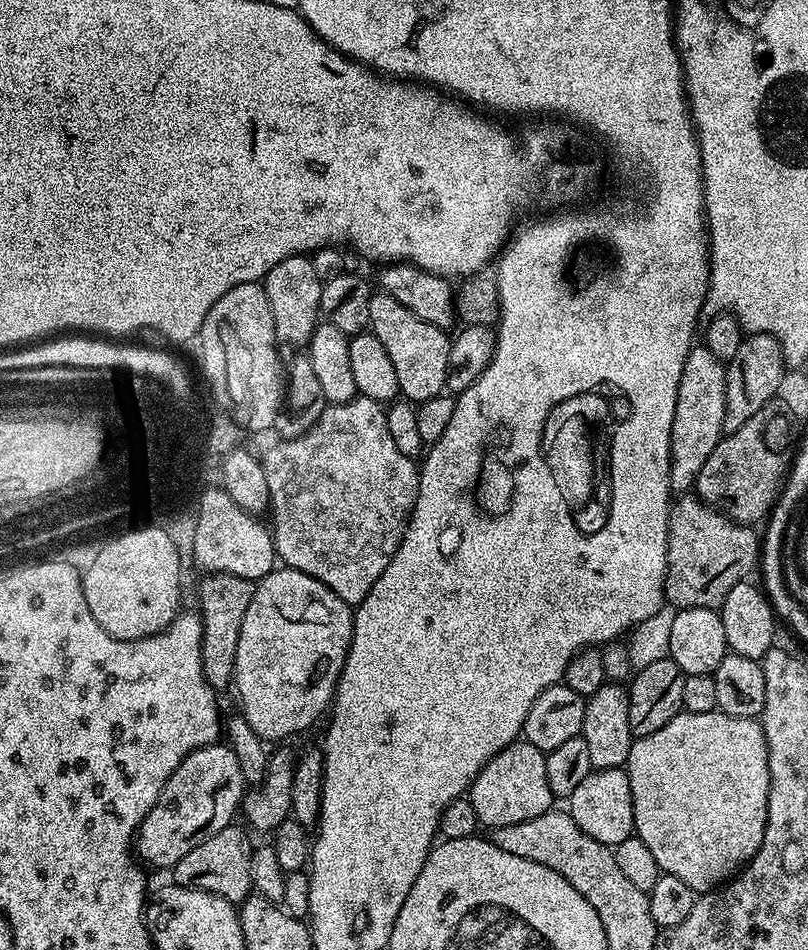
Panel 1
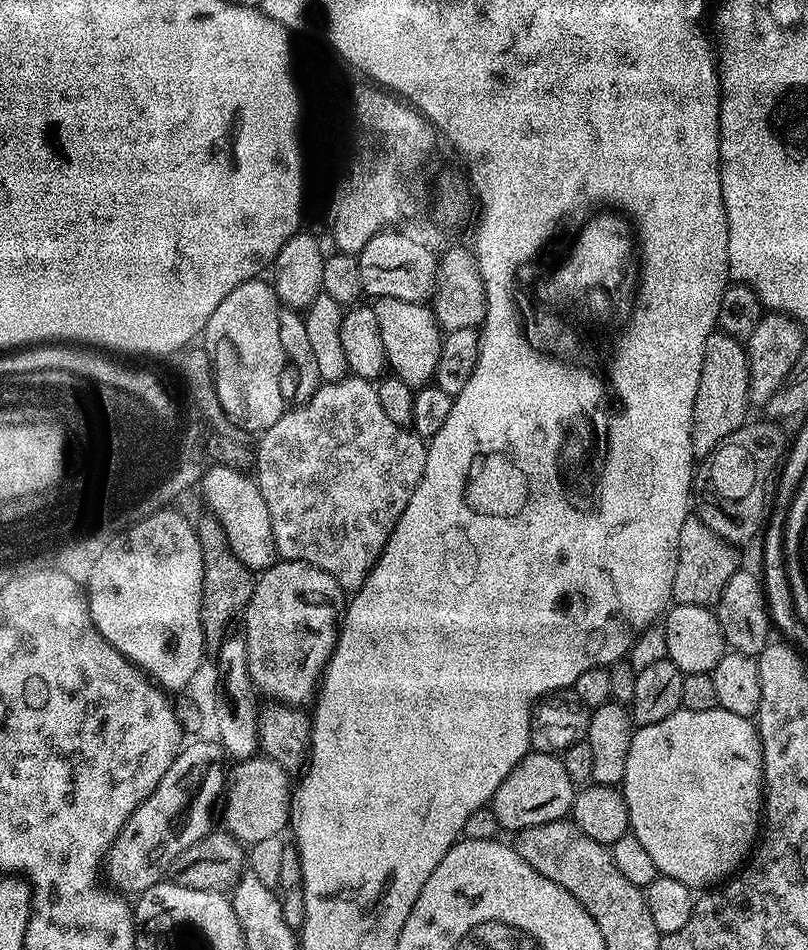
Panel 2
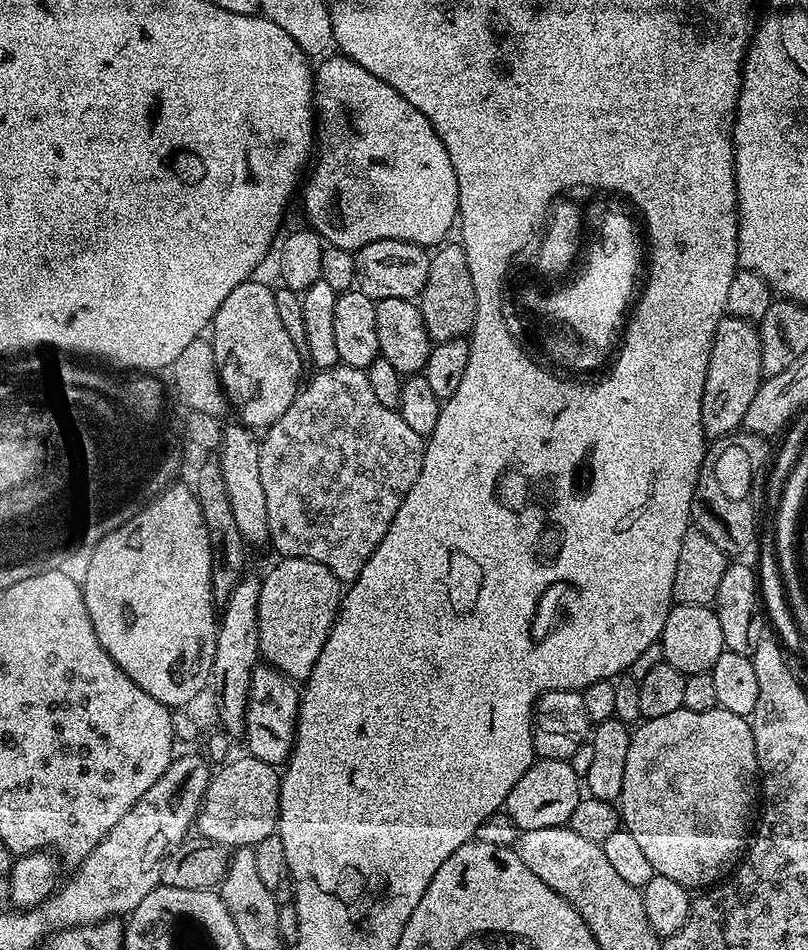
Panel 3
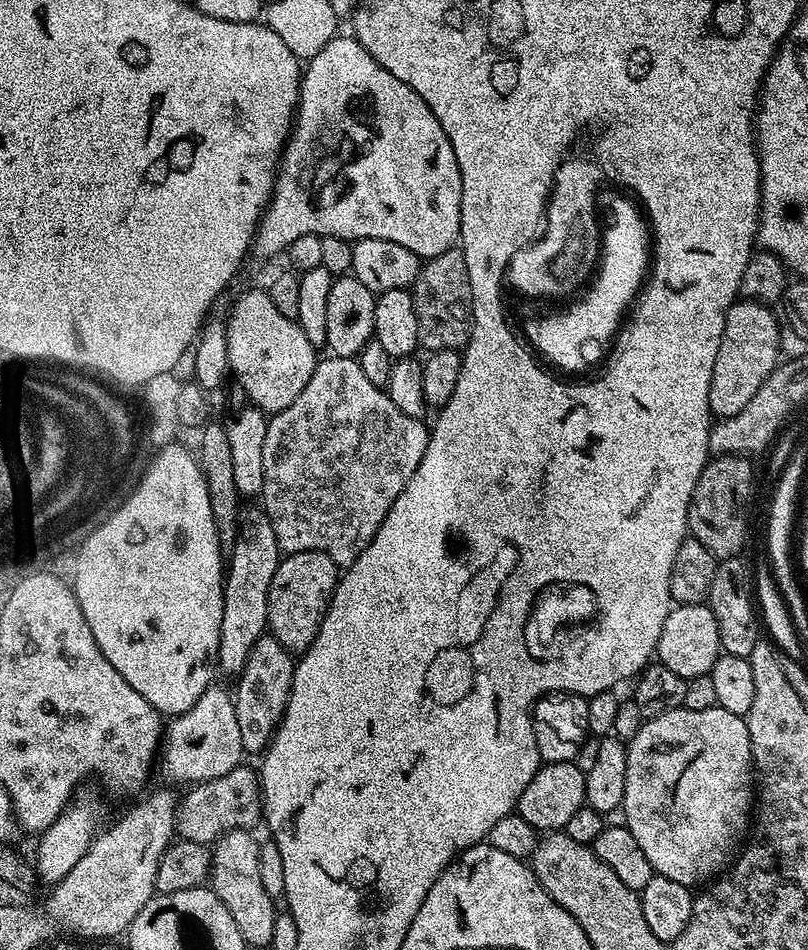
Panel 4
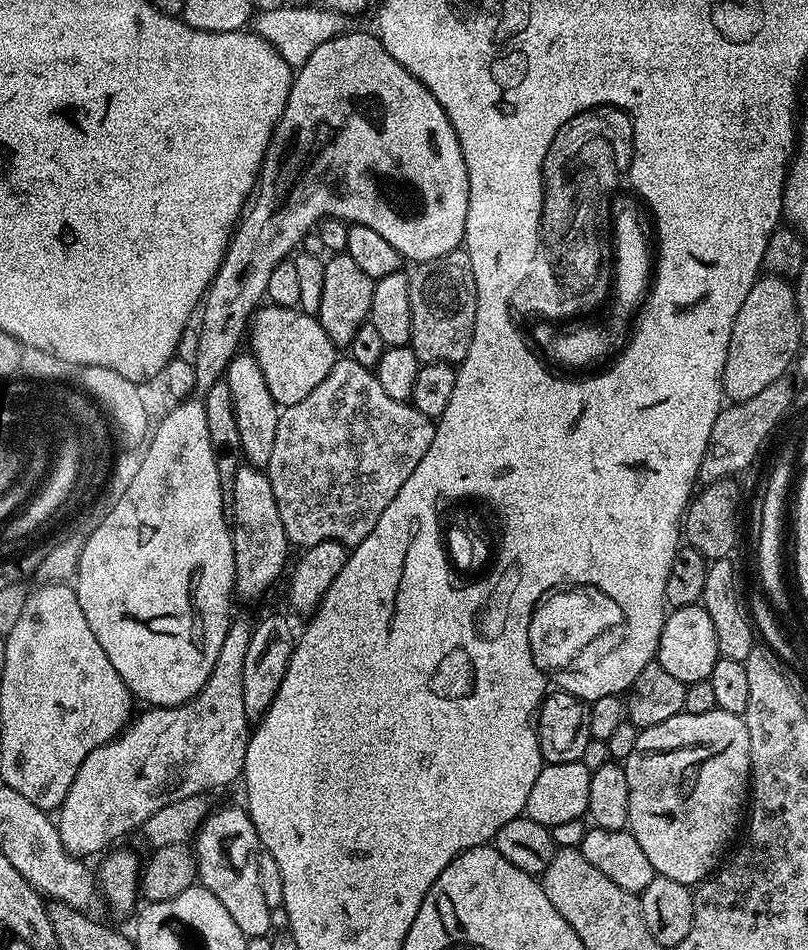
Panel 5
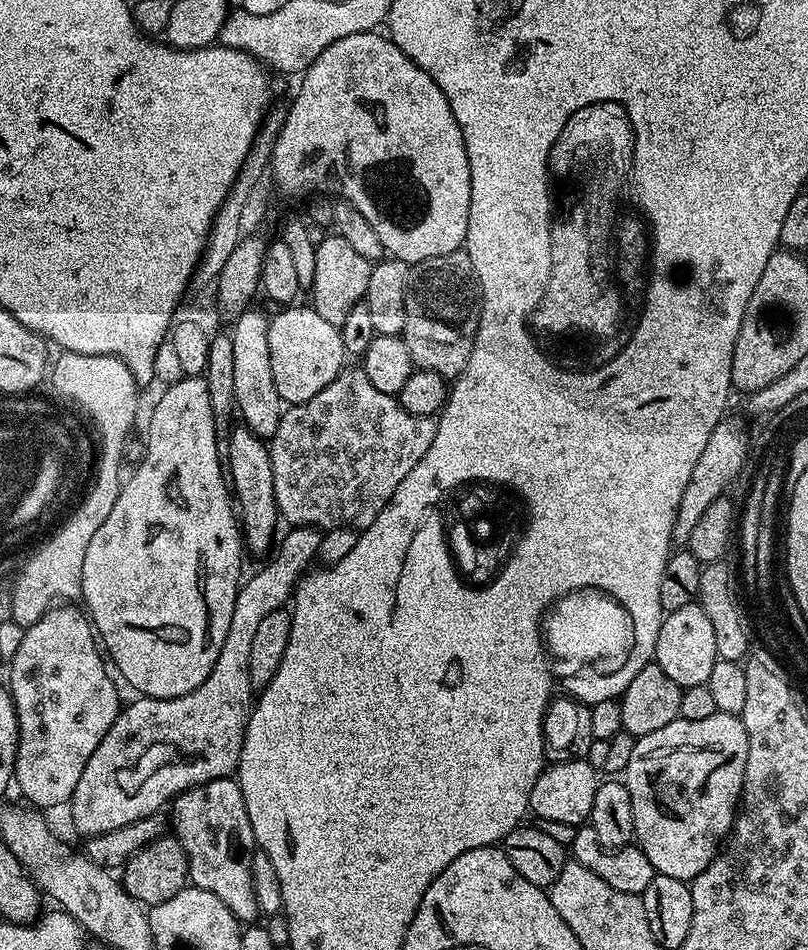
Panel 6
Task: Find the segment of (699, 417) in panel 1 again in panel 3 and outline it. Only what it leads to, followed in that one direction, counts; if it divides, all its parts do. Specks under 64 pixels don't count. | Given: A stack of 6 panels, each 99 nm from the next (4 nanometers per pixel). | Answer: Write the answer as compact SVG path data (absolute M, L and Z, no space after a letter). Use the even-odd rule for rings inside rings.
M725 315L712 339L706 386L702 390L702 426L705 437L724 438L743 425L750 401L762 383L762 342L757 325L750 320Z

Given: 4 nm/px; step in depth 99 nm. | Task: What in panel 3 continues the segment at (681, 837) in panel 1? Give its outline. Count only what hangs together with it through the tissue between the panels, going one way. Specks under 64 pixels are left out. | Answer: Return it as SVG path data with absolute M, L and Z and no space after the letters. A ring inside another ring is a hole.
M682 707L674 710L674 714L662 714L662 718L645 719L632 732L630 751L626 753L626 778L622 778L622 794L618 801L618 811L628 832L634 834L634 839L638 841L640 848L646 853L650 866L654 866L657 874L671 878L674 882L678 882L689 890L704 890L715 885L745 855L746 849L749 847L750 829L754 824L752 807L755 804L757 807L758 769L756 766L756 747L754 746L752 725L745 717L730 714L730 710L721 707L714 710L702 710L701 712L686 710Z

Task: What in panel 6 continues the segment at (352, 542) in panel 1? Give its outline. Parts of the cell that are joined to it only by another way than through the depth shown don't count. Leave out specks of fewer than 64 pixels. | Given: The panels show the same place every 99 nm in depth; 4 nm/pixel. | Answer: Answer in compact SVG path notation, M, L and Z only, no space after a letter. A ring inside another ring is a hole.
M345 367L336 375L334 382L330 382L330 386L326 386L326 390L318 390L318 394L314 394L314 398L284 409L284 417L278 422L278 430L274 430L272 439L268 444L270 462L274 470L276 509L279 510L281 517L285 521L289 520L287 522L289 525L297 528L319 528L321 530L330 528L363 530L369 528L374 522L374 518L378 518L378 514L382 514L382 506L386 506L386 502L390 502L390 498L394 498L394 490L398 490L398 485L401 484L402 478L406 478L406 474L410 474L410 470L414 470L414 466L418 466L418 462L422 462L422 454L426 454L426 450L430 450L430 442L434 442L435 433L436 420L433 417L415 416L406 410L402 410L397 397L390 394L382 394L382 390L378 390L370 383L370 378L366 378L363 367Z

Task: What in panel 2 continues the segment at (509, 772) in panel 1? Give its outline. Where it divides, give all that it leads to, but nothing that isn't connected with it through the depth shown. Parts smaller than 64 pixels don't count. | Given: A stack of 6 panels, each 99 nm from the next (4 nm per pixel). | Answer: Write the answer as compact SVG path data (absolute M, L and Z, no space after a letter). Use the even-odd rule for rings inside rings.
M529 750L523 758L506 774L506 778L490 801L494 818L506 833L515 834L530 826L542 826L546 822L565 819L572 811L572 801L577 789L566 774L564 761L551 752Z

